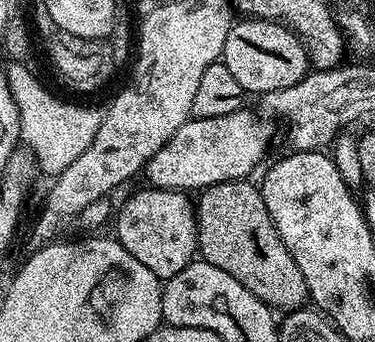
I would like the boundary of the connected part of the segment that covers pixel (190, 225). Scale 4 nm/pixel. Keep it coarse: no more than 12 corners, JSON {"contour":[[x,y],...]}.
{"contour":[[143,189],[114,214],[114,237],[167,280],[197,257],[185,191]]}

